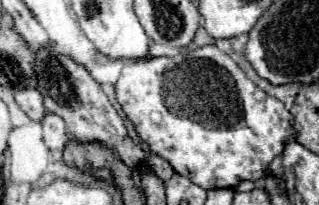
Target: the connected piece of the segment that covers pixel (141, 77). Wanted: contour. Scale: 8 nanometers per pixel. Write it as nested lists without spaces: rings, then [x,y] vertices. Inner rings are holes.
[[[204,45],[200,49],[192,49],[192,51],[184,51],[180,55],[174,55],[174,57],[152,57],[152,59],[138,59],[138,61],[128,61],[122,69],[122,75],[116,83],[116,99],[118,103],[122,105],[124,113],[128,115],[128,119],[134,123],[136,127],[136,133],[140,135],[142,141],[148,143],[150,151],[154,155],[160,155],[162,159],[166,159],[174,171],[186,179],[190,179],[192,183],[200,185],[202,189],[218,189],[218,187],[226,187],[226,189],[234,189],[240,181],[260,181],[266,173],[266,169],[270,167],[272,159],[282,153],[282,145],[292,141],[292,115],[286,111],[286,107],[266,95],[262,89],[258,89],[246,75],[244,71],[226,55],[222,53],[216,45]]]

